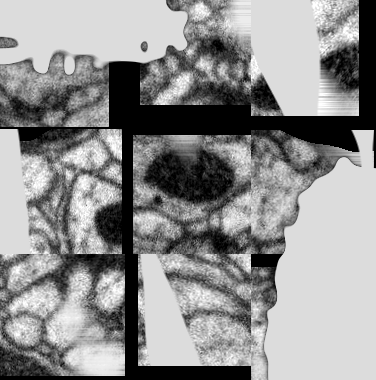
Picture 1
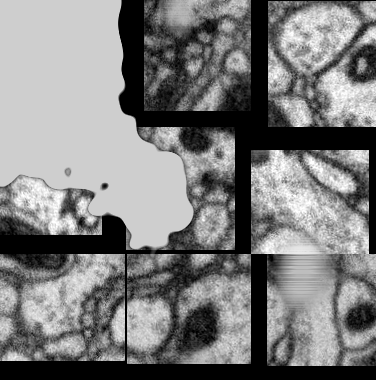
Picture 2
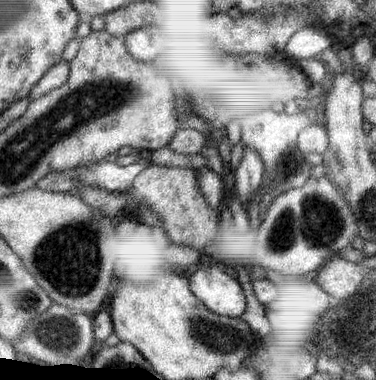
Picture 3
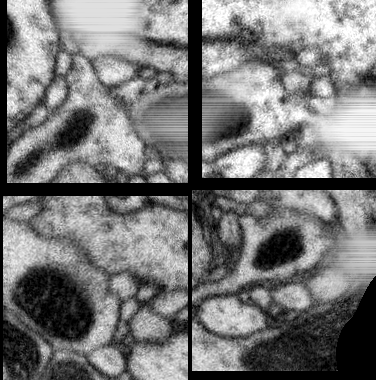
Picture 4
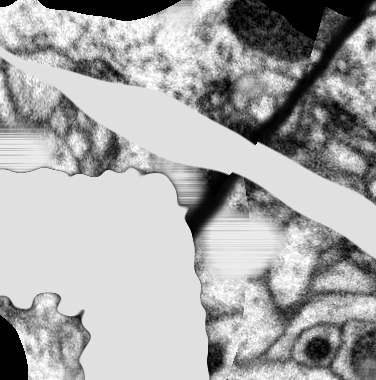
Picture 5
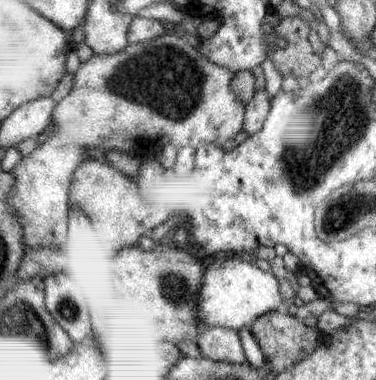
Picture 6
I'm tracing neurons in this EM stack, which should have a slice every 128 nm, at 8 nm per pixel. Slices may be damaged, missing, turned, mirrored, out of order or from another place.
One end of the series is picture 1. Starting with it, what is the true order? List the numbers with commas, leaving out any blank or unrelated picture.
1, 4, 3, 2, 6, 5

